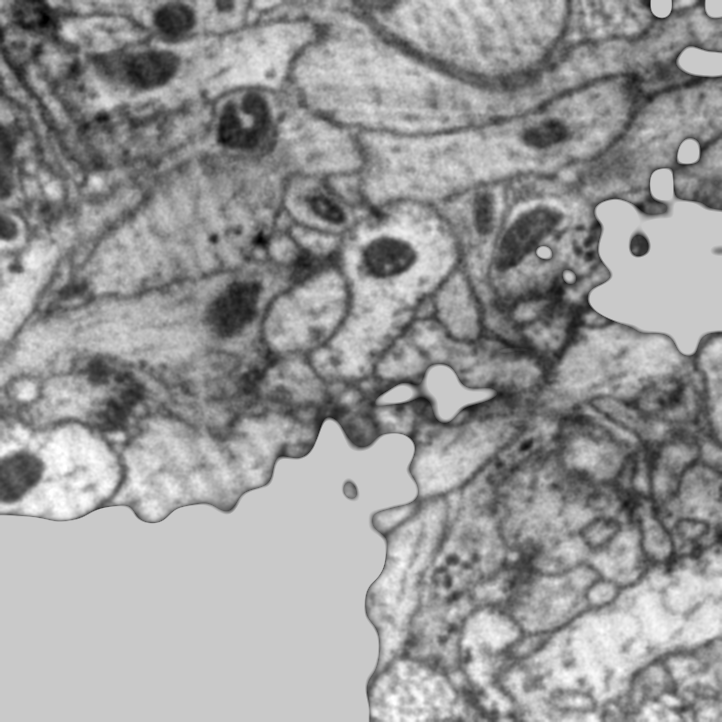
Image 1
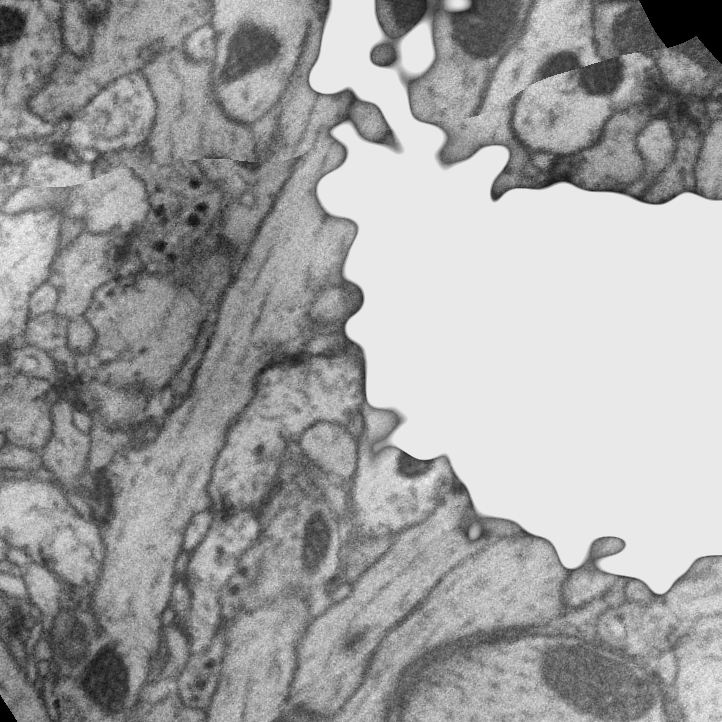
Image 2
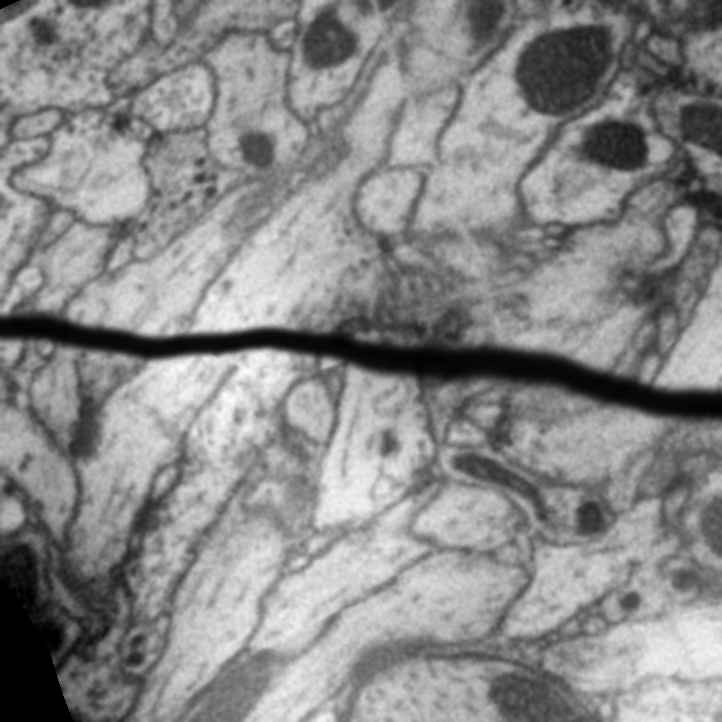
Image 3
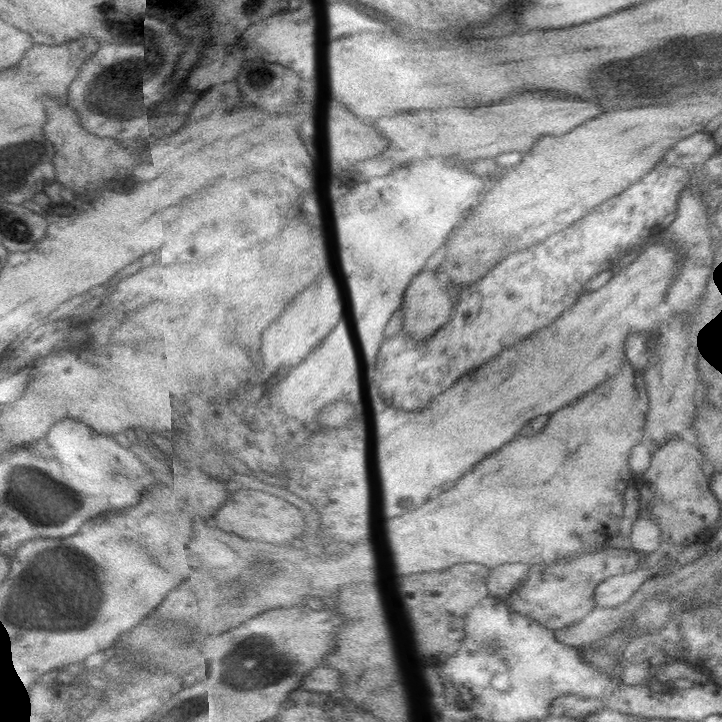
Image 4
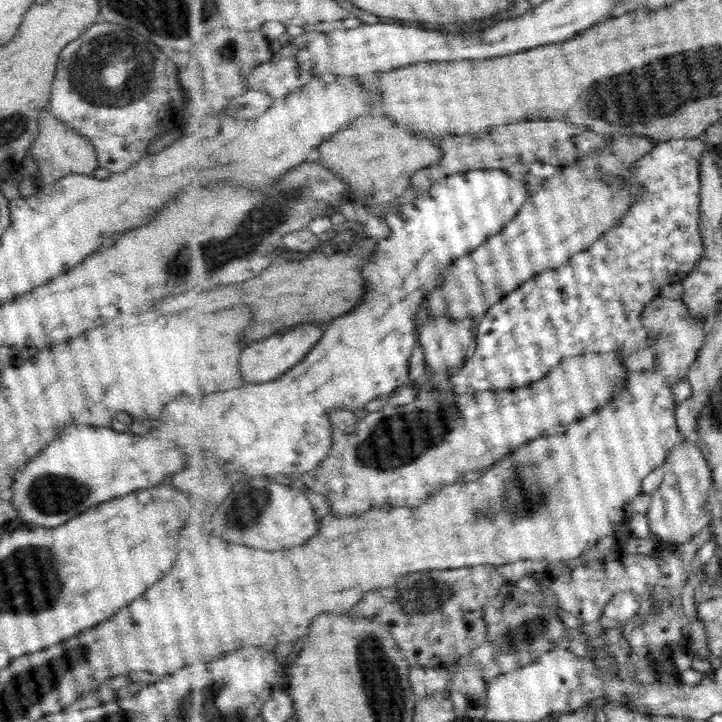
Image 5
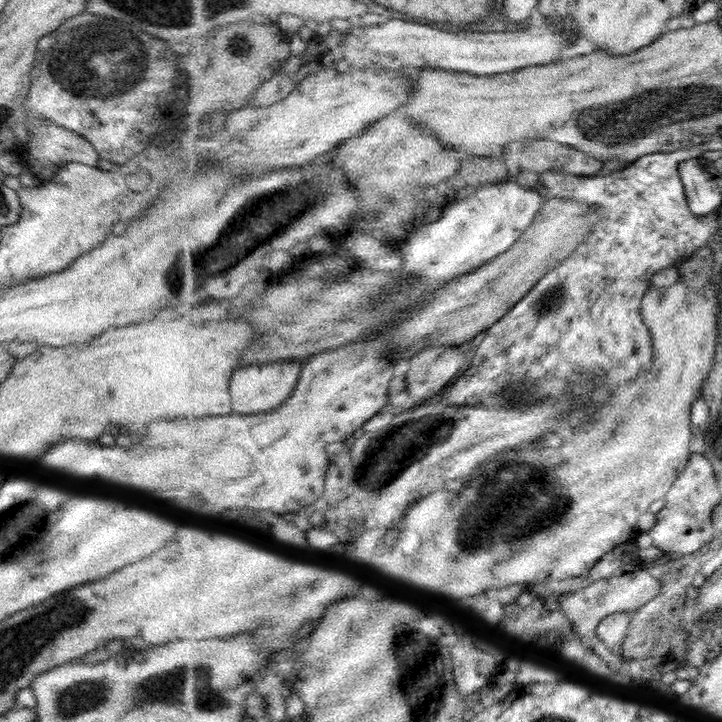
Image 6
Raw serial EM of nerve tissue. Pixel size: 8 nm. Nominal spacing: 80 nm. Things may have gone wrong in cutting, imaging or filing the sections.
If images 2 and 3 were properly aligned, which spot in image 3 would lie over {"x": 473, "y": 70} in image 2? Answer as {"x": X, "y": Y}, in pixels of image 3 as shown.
{"x": 534, "y": 123}

